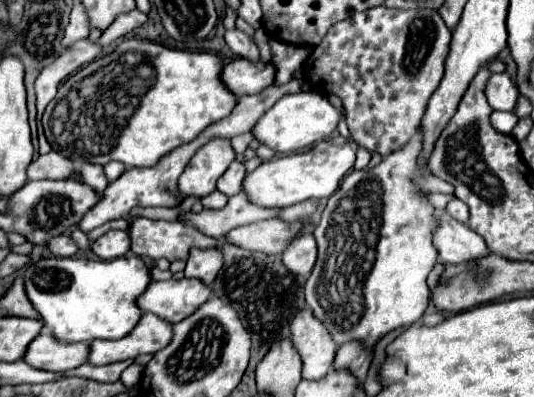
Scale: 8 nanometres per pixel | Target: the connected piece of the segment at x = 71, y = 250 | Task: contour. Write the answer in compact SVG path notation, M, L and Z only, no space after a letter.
M60 235L56 239L48 239L46 247L56 257L74 257L76 251L78 251L76 245L74 245L74 241L70 239L70 235Z

